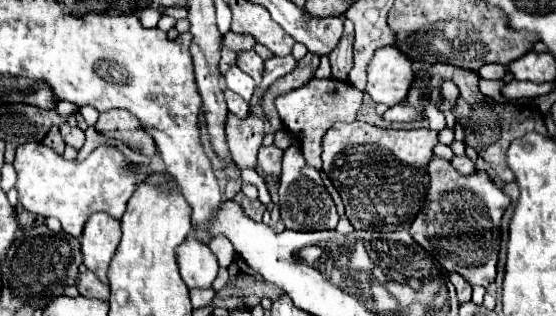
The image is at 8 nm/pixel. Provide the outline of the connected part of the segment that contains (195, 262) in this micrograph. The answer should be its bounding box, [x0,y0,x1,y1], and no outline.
[177,234,217,288]

